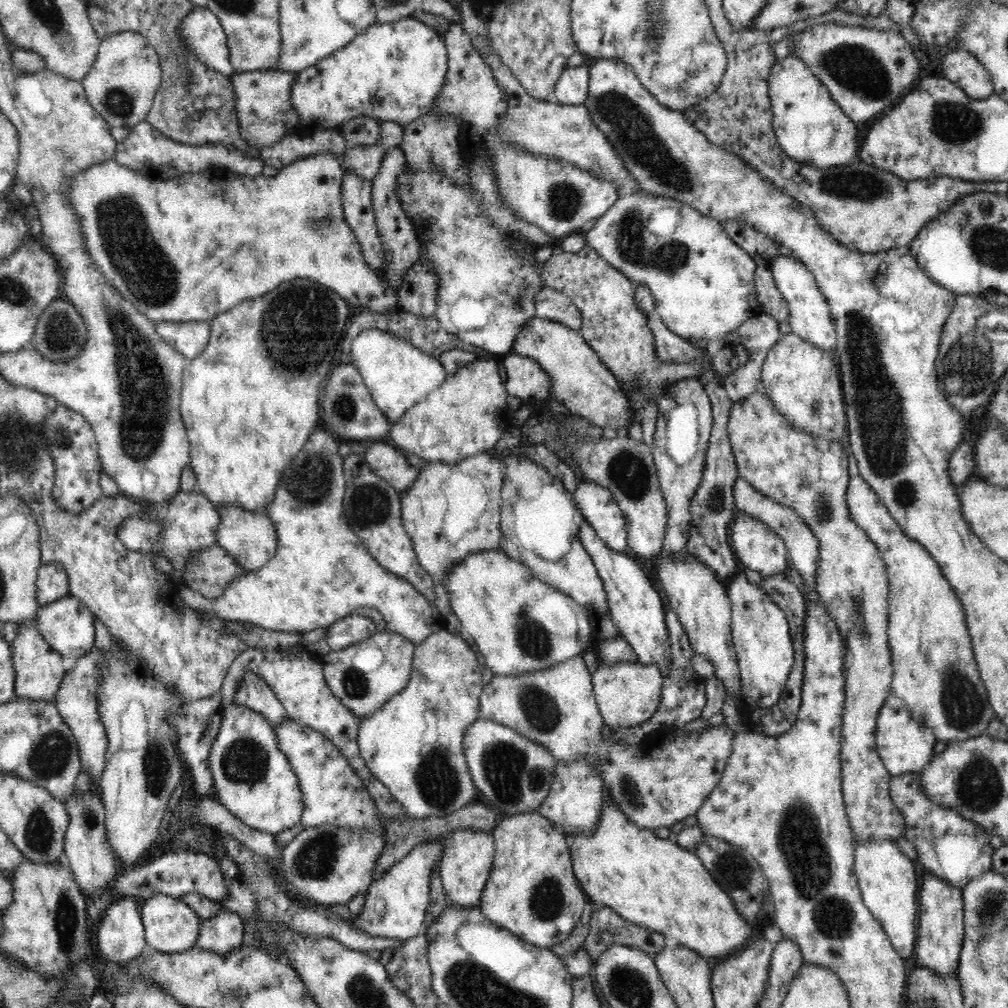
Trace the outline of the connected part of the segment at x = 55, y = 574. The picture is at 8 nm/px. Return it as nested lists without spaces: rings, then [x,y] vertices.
[[[42,565],[37,572],[37,601],[40,606],[69,595],[68,575],[60,565]]]

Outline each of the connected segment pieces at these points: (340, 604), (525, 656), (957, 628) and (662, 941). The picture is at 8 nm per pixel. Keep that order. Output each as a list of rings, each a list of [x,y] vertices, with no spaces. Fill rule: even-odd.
[[[317,428],[305,442],[302,450],[296,454],[287,466],[276,487],[274,500],[266,504],[266,514],[276,527],[277,550],[275,556],[259,570],[248,571],[238,575],[228,583],[226,590],[215,599],[208,599],[202,593],[178,585],[180,598],[190,608],[200,612],[213,612],[216,616],[228,620],[250,623],[266,630],[278,632],[307,633],[318,628],[325,628],[348,616],[353,611],[366,607],[376,608],[387,623],[387,631],[400,634],[415,646],[420,645],[430,634],[445,629],[445,617],[428,599],[420,594],[412,583],[382,568],[368,553],[365,544],[348,525],[343,510],[345,496],[345,476],[343,471],[344,457],[338,453],[339,440],[336,435],[325,428]],[[348,570],[354,580],[344,588],[334,588],[334,576],[340,576]]]
[[[492,549],[470,554],[452,566],[445,578],[445,590],[453,609],[475,642],[480,659],[494,675],[505,677],[514,675],[520,678],[532,671],[547,669],[568,658],[580,655],[591,649],[590,618],[583,606],[572,597],[556,591],[552,585],[542,582],[523,563],[509,558],[502,550]]]
[[[856,459],[850,460],[848,511],[856,527],[864,530],[882,554],[889,580],[888,642],[893,668],[891,693],[901,698],[911,717],[922,723],[938,742],[948,744],[986,735],[995,712],[981,679],[965,610],[940,566],[918,541],[908,538],[890,517],[878,494],[858,474]]]
[[[597,907],[589,923],[589,933],[583,946],[592,957],[592,966],[612,943],[642,949],[652,957],[669,944],[662,933],[624,920],[610,907]]]

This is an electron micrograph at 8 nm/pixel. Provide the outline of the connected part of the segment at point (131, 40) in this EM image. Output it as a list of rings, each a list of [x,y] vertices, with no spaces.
[[[127,31],[110,34],[101,40],[98,56],[84,76],[82,87],[95,112],[111,127],[127,126],[144,121],[152,108],[155,94],[161,86],[161,58],[142,34]]]

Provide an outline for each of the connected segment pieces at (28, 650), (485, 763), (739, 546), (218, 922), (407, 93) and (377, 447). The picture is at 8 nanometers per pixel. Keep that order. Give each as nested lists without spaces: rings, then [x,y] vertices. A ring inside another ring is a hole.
[[[35,616],[31,620],[23,620],[20,624],[19,636],[12,642],[13,665],[15,668],[14,697],[22,700],[50,700],[54,701],[60,682],[65,672],[62,667],[63,656],[54,652],[53,648],[38,633]],[[26,621],[31,621],[30,627],[23,628]]]
[[[478,717],[465,728],[463,751],[477,790],[500,817],[536,812],[548,796],[557,760],[546,747],[516,730]]]
[[[737,510],[736,518],[730,524],[730,538],[736,557],[745,567],[762,576],[780,573],[787,577],[786,543],[766,524]]]
[[[224,909],[212,918],[201,920],[196,944],[202,950],[226,954],[243,944],[244,932],[241,916]]]
[[[412,16],[398,22],[370,24],[348,46],[322,57],[298,73],[292,106],[313,132],[339,129],[358,116],[372,116],[401,126],[430,110],[448,74],[448,50],[438,32]]]
[[[370,440],[364,456],[368,466],[380,478],[389,482],[399,494],[406,492],[408,487],[411,487],[414,479],[418,476],[418,470],[408,463],[408,459],[406,459],[403,452],[397,447],[383,443],[382,440]]]

